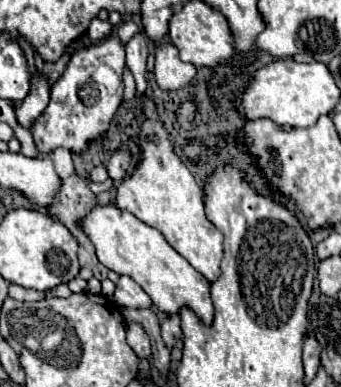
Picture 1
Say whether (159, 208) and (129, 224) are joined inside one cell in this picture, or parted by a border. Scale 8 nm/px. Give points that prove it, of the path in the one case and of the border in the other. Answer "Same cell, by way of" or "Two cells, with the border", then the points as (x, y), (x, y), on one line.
Two cells, with the border (114, 204), (121, 211), (132, 213), (137, 219), (143, 221), (145, 225), (160, 231), (167, 240), (167, 243), (203, 275)

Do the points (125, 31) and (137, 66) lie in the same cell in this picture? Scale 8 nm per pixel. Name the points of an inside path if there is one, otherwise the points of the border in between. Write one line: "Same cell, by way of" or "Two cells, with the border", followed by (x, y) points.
Two cells, with the border (126, 46), (129, 44), (129, 41), (131, 41), (131, 39), (135, 35), (137, 35), (137, 33), (140, 33), (142, 31)

